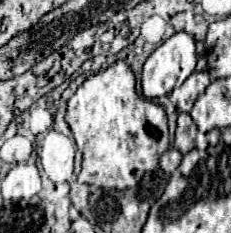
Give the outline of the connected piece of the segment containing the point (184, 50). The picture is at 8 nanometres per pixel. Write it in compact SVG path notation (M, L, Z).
M176 32L144 62L142 94L146 98L168 96L196 68L194 38L186 32Z

